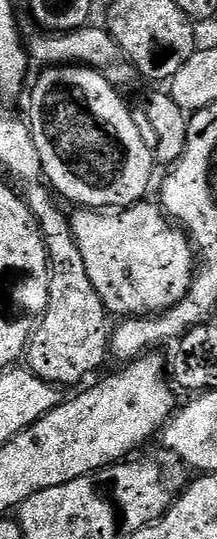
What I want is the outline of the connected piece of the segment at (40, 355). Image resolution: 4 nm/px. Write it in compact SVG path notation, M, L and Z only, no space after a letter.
M44 183L29 184L23 191L23 199L29 209L35 214L41 224L41 233L45 236L45 245L49 251L49 309L41 317L41 322L33 332L27 349L27 367L39 378L48 384L77 384L85 380L101 363L111 348L111 321L110 313L106 312L105 304L99 298L95 286L91 286L91 278L87 278L87 266L83 266L83 254L79 254L79 246L73 237L73 226L70 217L60 208L58 197Z

